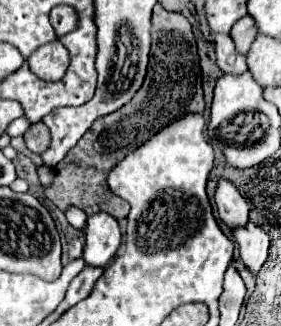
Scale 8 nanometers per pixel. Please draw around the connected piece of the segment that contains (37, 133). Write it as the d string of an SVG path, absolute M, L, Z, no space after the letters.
M34 123L26 133L24 133L24 141L28 143L48 143L50 141L50 131L44 123Z

